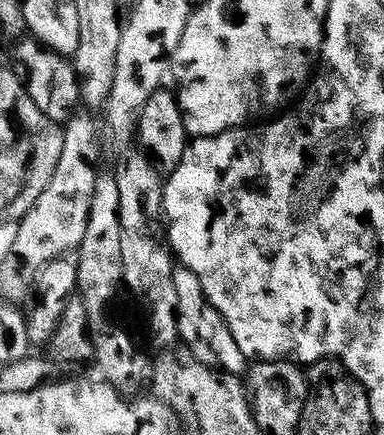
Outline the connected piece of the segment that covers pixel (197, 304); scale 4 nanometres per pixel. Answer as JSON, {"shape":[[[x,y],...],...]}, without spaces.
{"shape":[[[183,266],[173,267],[172,273],[174,274],[174,294],[178,294],[177,337],[182,342],[184,340],[183,345],[192,352],[192,356],[198,363],[204,364],[208,369],[219,370],[229,377],[239,377],[239,372],[245,371],[246,358],[242,350],[238,350],[238,342],[234,342],[232,332],[226,326],[222,314],[218,314],[218,310],[214,310],[214,306],[208,303],[198,274],[194,274],[189,268]]]}

